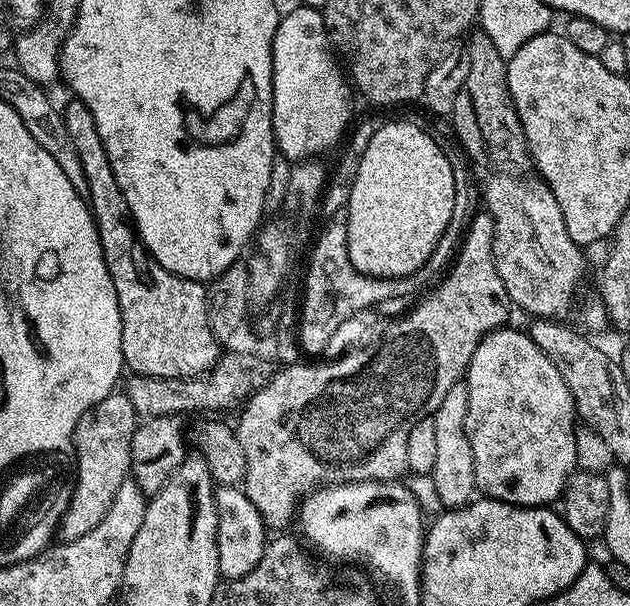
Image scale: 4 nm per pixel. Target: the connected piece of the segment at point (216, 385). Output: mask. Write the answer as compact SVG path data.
M225 351L217 364L197 378L161 378L131 373L124 382L124 393L132 400L132 408L143 419L156 416L187 416L197 410L226 410L238 397L255 394L256 391L275 374L275 367L270 367L254 352Z

